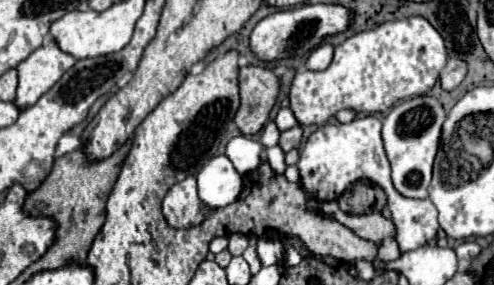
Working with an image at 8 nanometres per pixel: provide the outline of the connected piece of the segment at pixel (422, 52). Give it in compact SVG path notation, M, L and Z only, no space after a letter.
M412 16L412 18L404 18L396 22L384 22L378 28L360 32L337 46L332 64L326 70L322 72L298 70L292 80L290 94L288 94L290 108L298 124L324 124L330 116L334 116L342 108L352 108L358 114L384 112L402 98L414 98L414 96L426 94L438 80L438 74L442 66L446 64L446 58L448 54L446 54L444 40L426 18Z

